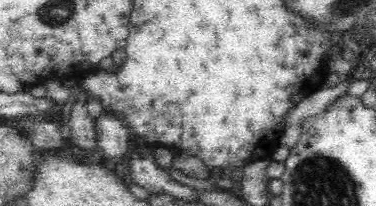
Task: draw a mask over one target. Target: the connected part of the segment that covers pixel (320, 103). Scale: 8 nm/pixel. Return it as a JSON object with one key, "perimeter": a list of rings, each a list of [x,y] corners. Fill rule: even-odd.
{"perimeter":[[[349,77],[348,79],[340,80],[337,86],[333,86],[333,88],[317,89],[313,94],[307,96],[305,100],[299,102],[294,109],[290,110],[290,117],[286,118],[286,126],[302,125],[305,118],[323,112],[327,105],[335,102],[347,92],[352,80],[353,78]]]}

